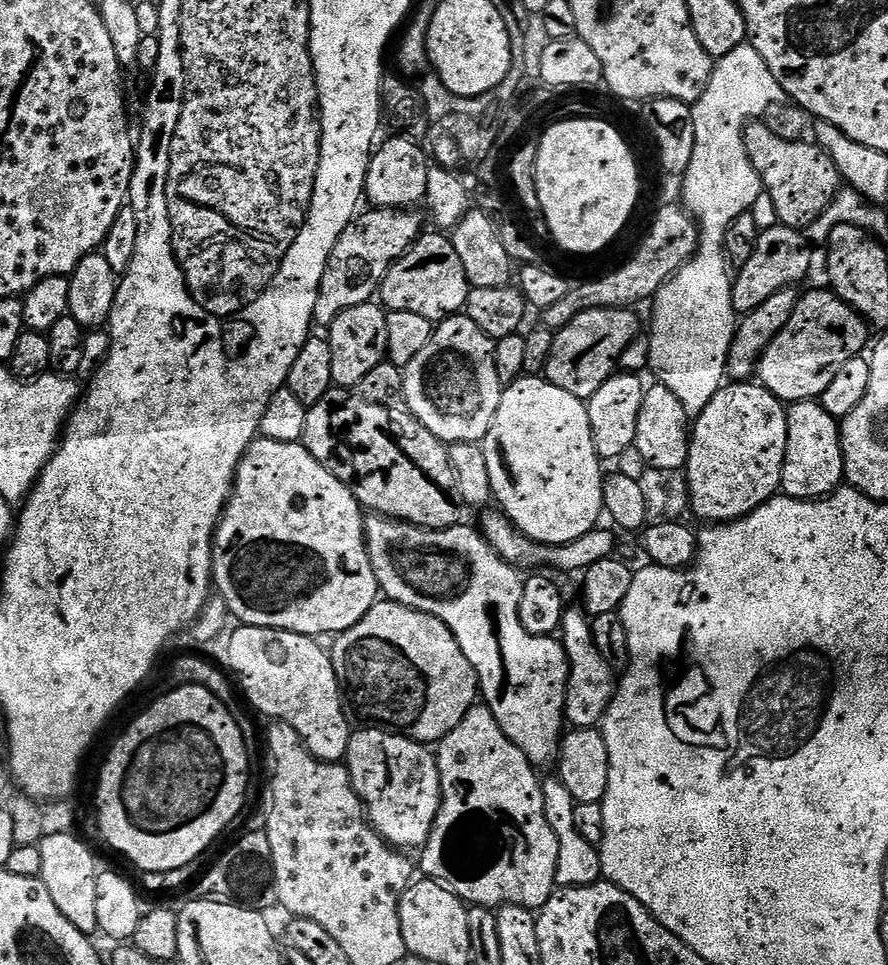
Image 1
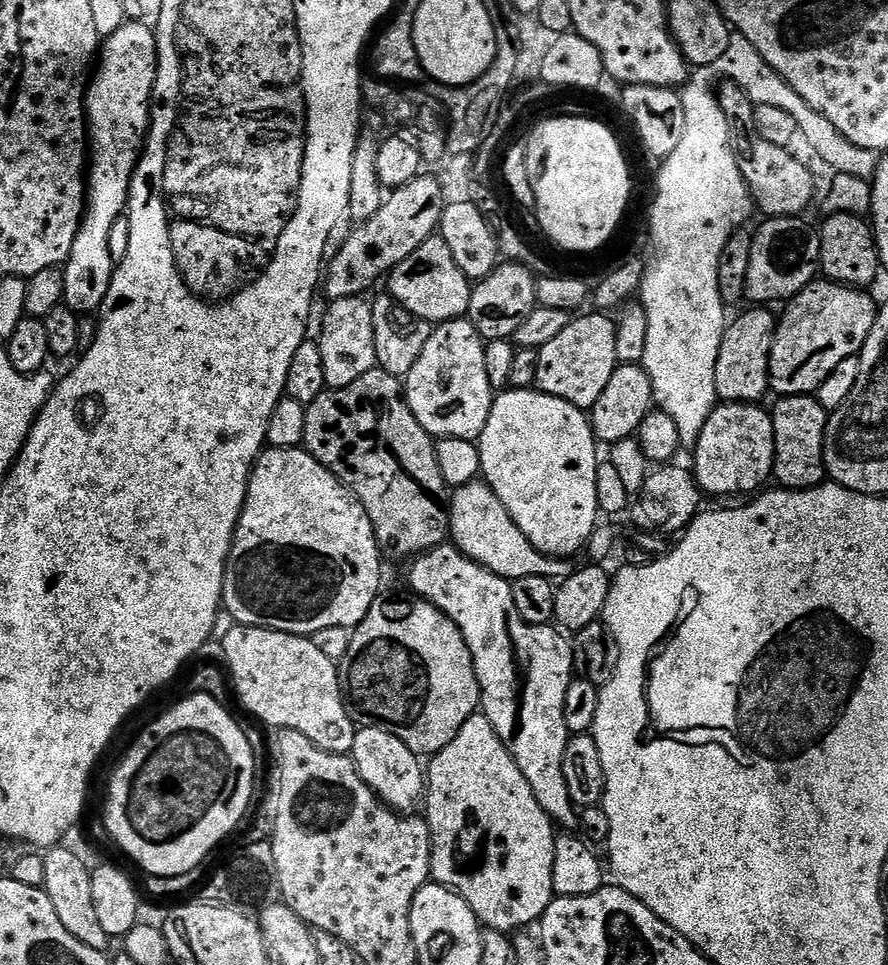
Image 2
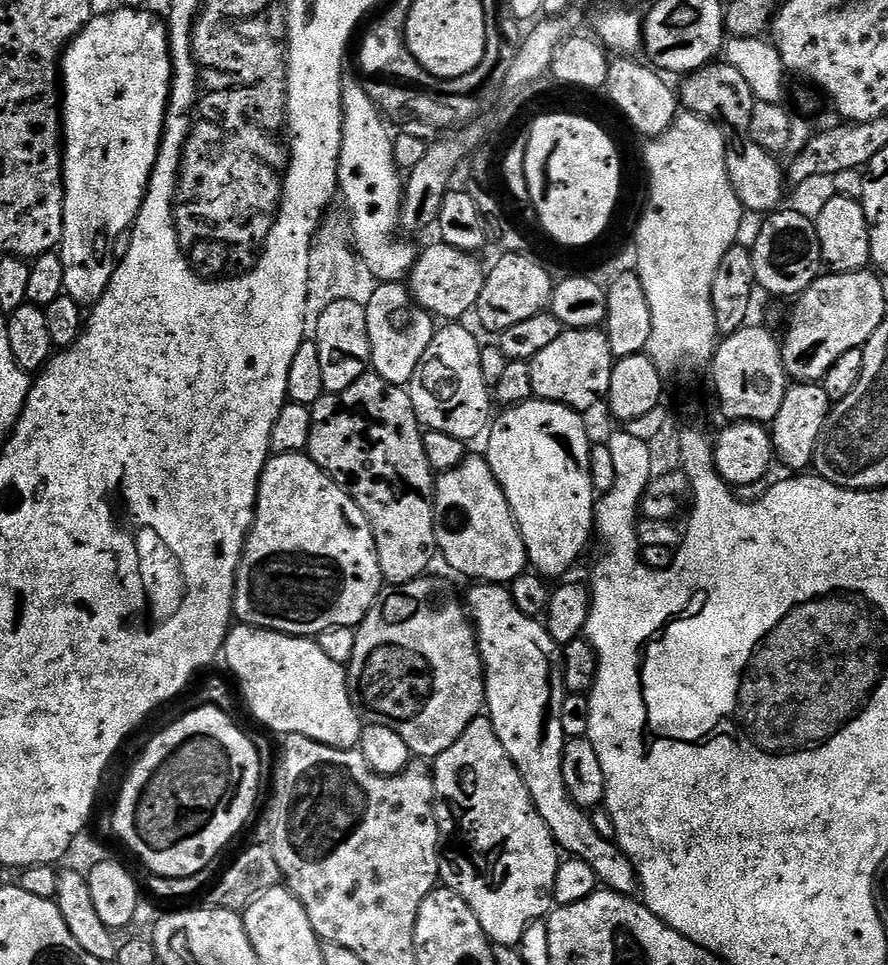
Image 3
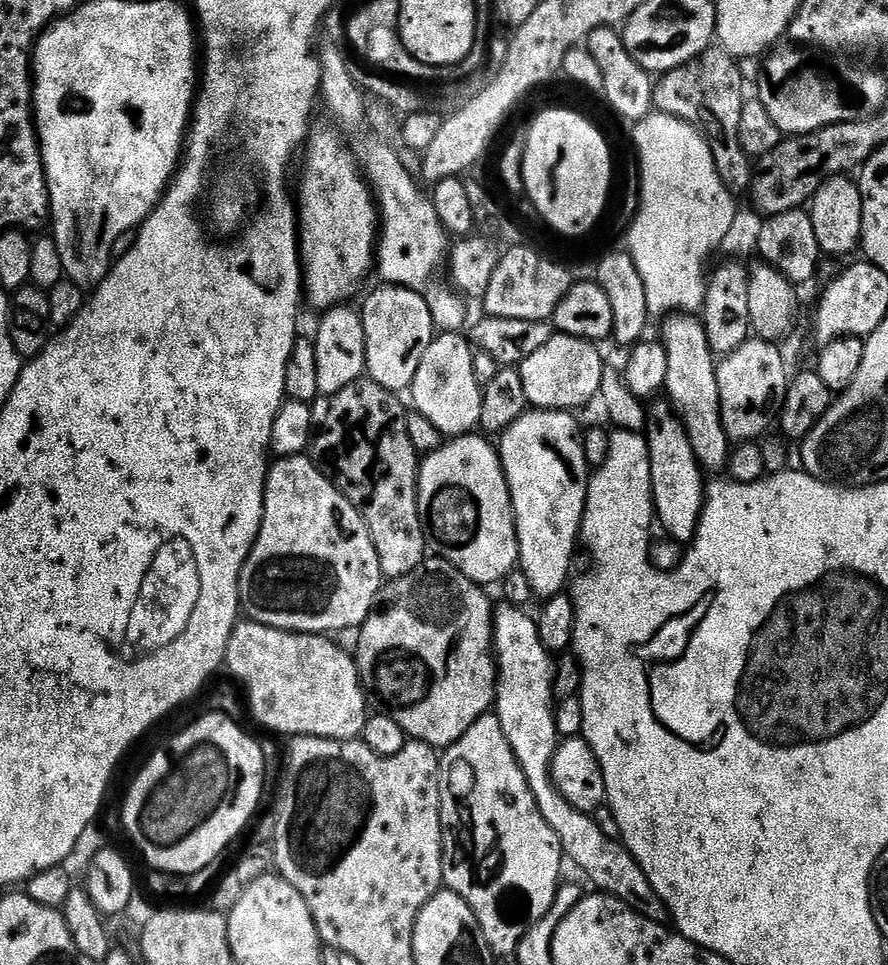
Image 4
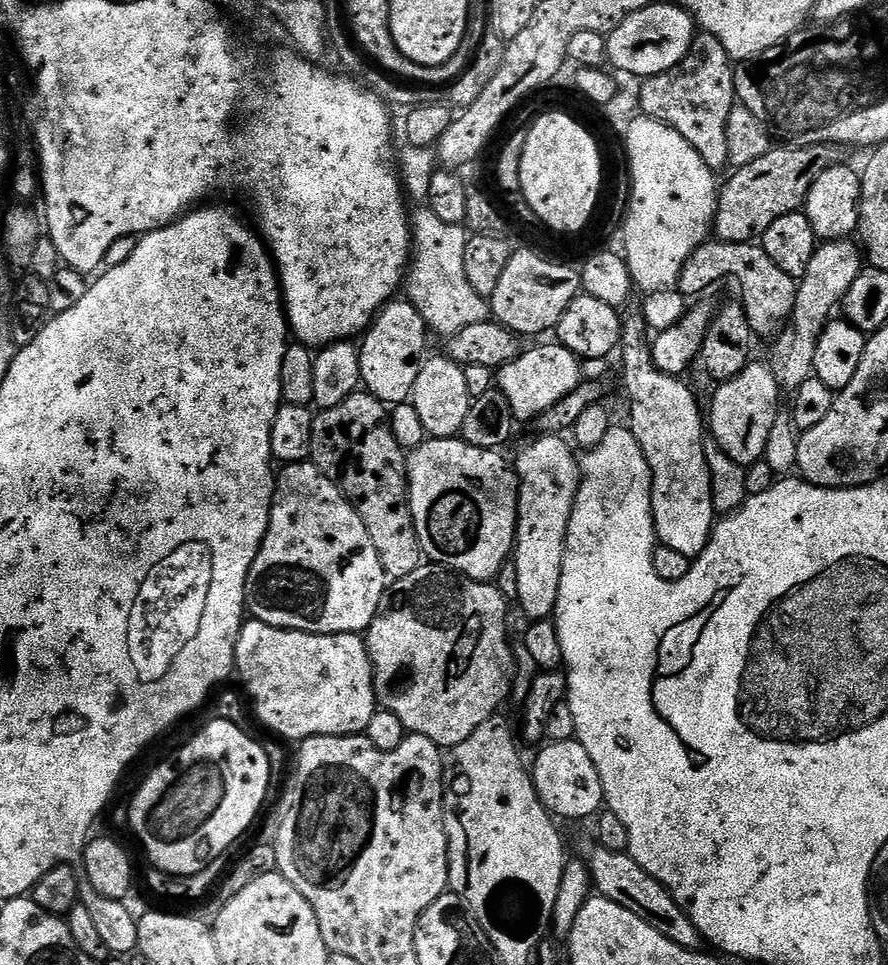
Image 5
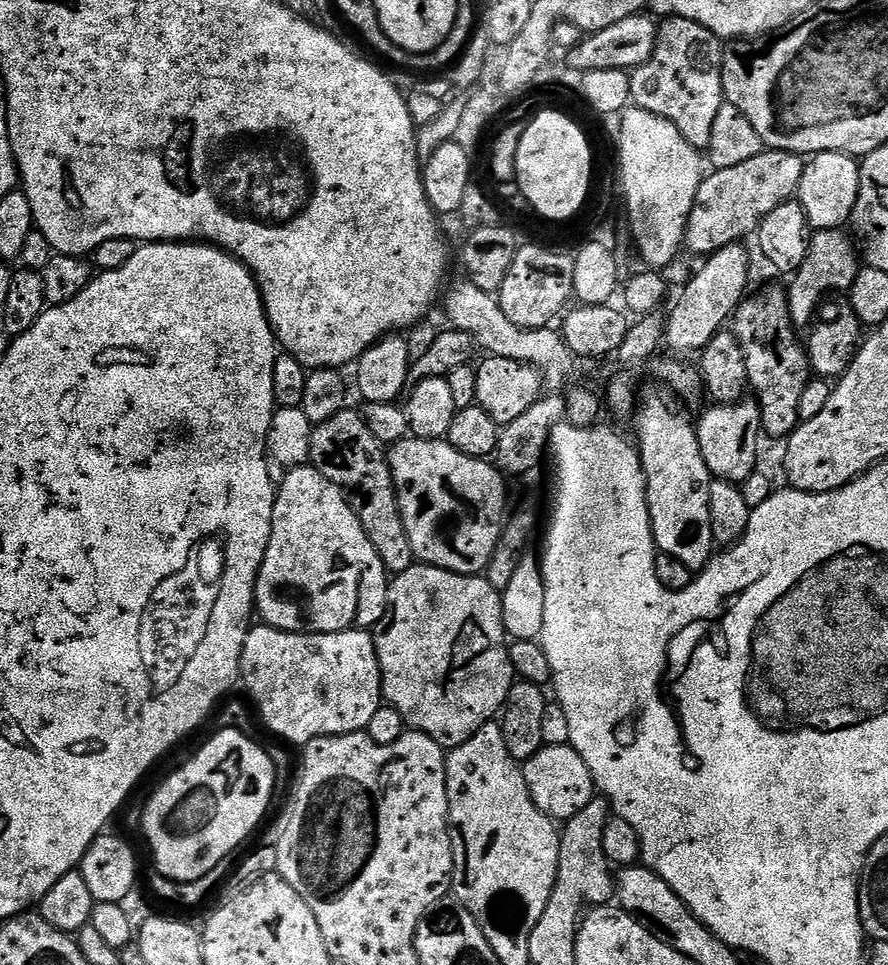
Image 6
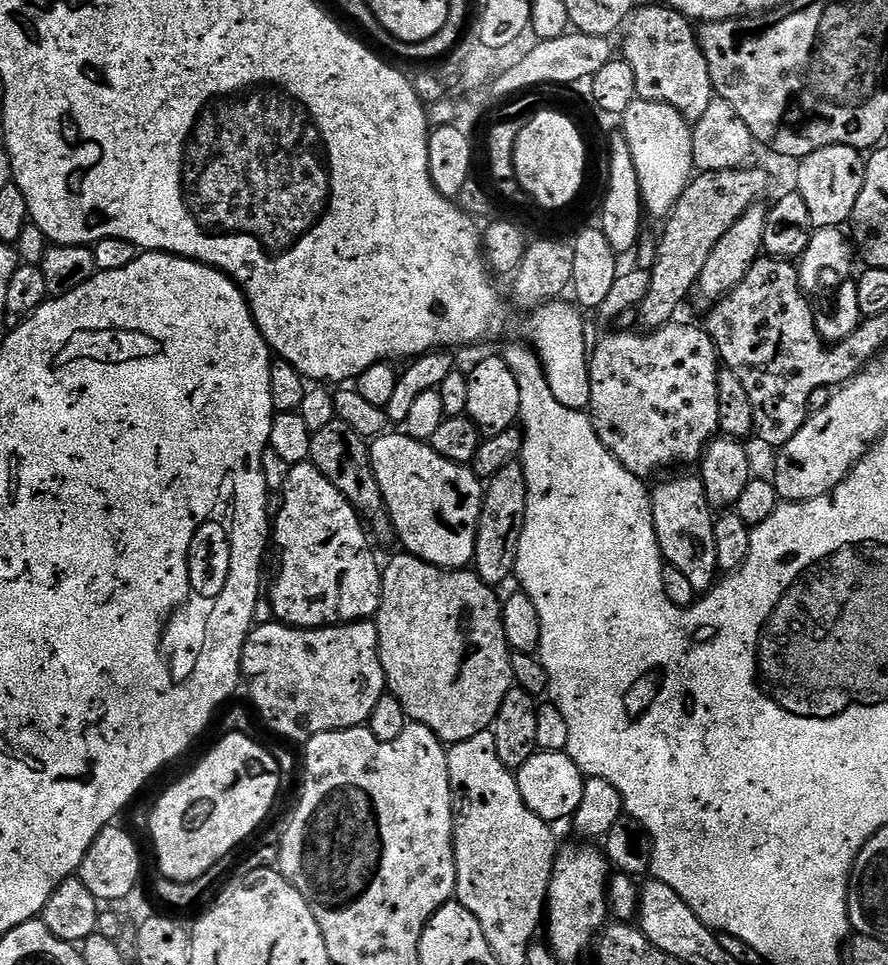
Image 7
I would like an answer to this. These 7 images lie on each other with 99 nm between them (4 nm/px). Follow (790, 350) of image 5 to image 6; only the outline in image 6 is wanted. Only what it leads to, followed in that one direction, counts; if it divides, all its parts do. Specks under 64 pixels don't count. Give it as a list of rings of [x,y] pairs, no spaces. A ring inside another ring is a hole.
[[[826,228],[815,231],[812,236],[810,250],[807,251],[806,260],[793,275],[791,286],[788,286],[788,305],[791,308],[792,323],[798,328],[809,327],[813,323],[813,316],[822,298],[832,290],[849,291],[862,267],[860,254],[853,237],[843,229]]]

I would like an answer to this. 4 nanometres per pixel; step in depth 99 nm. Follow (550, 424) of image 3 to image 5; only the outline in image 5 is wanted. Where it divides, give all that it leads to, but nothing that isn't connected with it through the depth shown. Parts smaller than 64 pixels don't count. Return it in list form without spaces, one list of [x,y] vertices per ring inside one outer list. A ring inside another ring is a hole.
[[[540,434],[537,437],[517,454],[516,464],[514,460],[516,479],[520,481],[514,545],[518,574],[515,603],[524,611],[528,622],[547,620],[555,613],[560,559],[564,557],[564,533],[568,530],[568,519],[581,481],[577,453],[565,437],[560,434]]]

